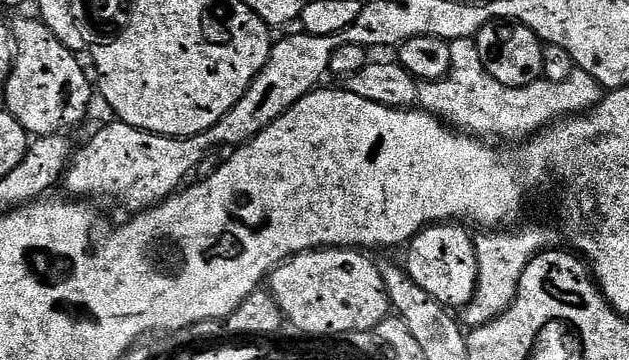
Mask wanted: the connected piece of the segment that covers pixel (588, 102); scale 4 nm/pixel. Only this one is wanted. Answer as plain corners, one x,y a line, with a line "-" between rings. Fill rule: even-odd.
459,38
450,43
449,49
451,70
444,80
428,85
430,96
427,108
438,120
471,136
492,138
494,141
517,140
520,136
528,138
549,127
554,120
588,113
603,95
601,83
579,67
574,67
573,73
564,82
542,78
522,88
503,86
503,82
487,74
483,58
479,58
476,39

